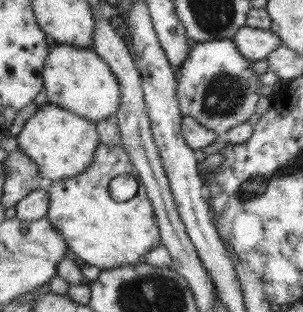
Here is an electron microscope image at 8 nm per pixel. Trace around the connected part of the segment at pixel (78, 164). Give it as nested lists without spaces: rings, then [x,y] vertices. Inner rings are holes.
[[[51,103],[37,107],[36,113],[27,119],[16,139],[18,149],[37,164],[46,182],[81,175],[93,163],[95,149],[100,143],[94,121],[79,117],[79,114],[71,113]]]

